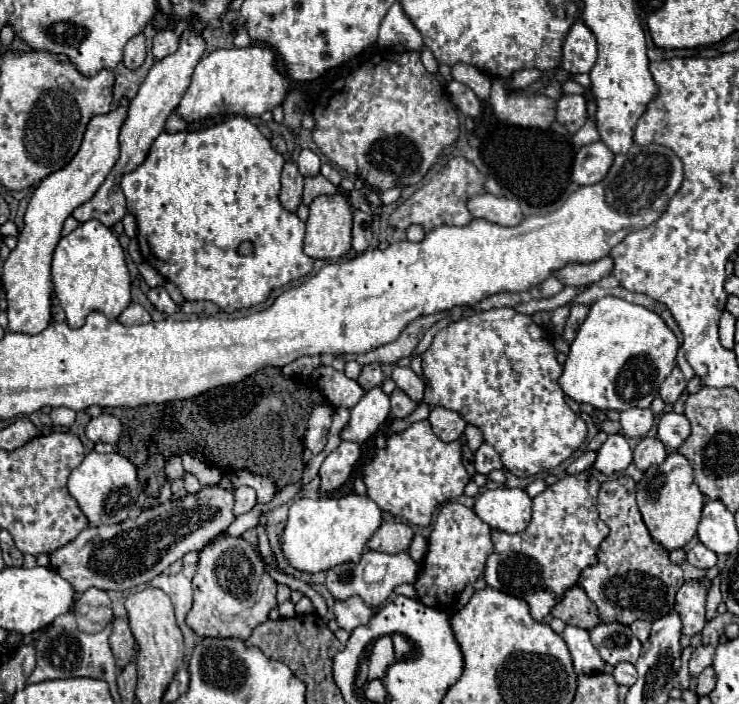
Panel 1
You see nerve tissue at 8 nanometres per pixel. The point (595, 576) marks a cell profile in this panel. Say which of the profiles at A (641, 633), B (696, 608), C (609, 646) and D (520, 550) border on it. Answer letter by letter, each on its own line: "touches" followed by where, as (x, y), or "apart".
A: touches (640, 619)
B: touches (676, 595)
C: touches (618, 622)
D: touches (603, 540)

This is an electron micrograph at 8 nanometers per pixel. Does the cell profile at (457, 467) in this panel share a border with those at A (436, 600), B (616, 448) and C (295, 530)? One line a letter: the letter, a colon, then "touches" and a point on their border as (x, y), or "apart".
A: touches (438, 509)
B: apart
C: touches (374, 502)

